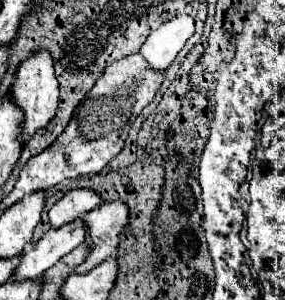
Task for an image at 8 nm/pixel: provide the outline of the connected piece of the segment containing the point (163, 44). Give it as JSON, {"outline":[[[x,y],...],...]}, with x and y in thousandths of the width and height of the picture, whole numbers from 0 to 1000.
{"outline":[[[614,53],[516,120],[488,180],[502,180],[537,233],[572,240],[614,200],[621,173],[649,153],[649,140],[677,120],[677,107],[684,73],[670,53]]]}

